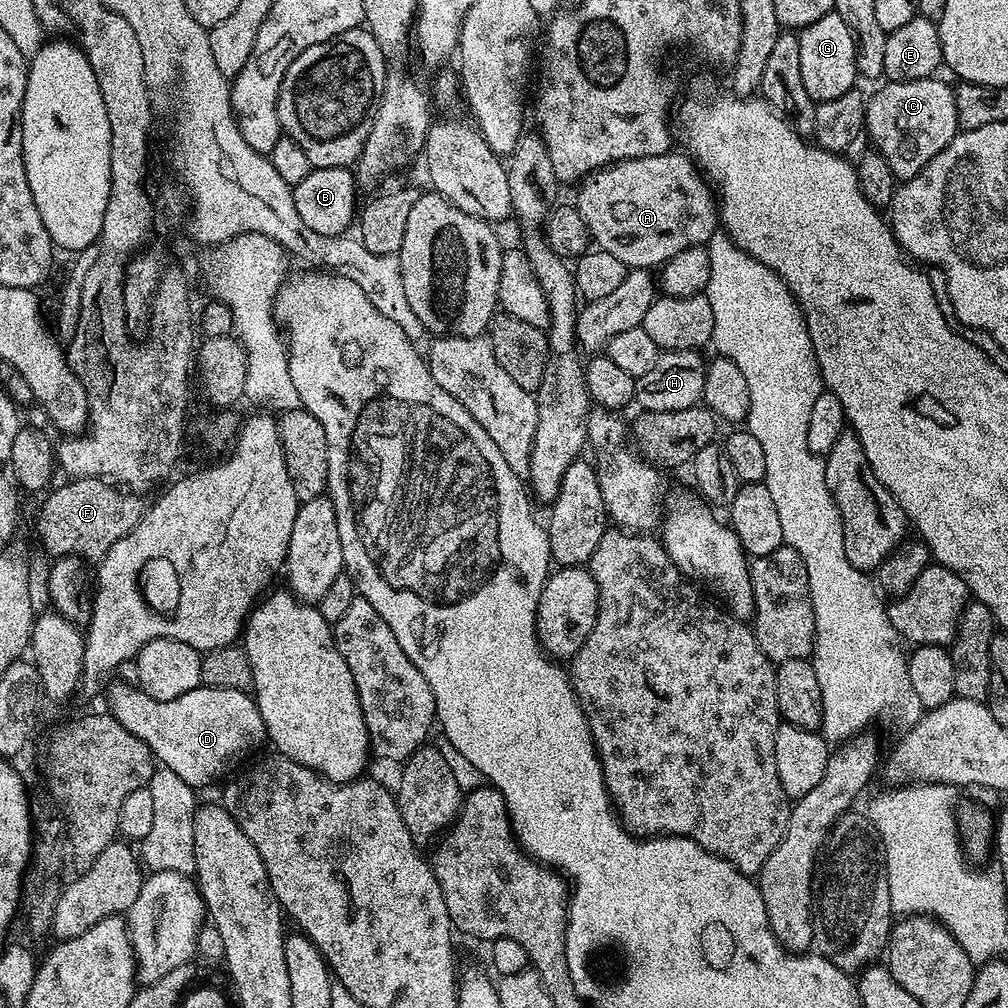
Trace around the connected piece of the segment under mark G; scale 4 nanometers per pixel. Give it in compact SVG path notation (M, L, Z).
M835 10L822 14L818 22L810 22L810 26L799 29L798 35L802 83L806 86L806 94L810 94L812 100L819 102L830 98L842 98L842 94L857 87L856 39L852 36L850 26L842 22Z

